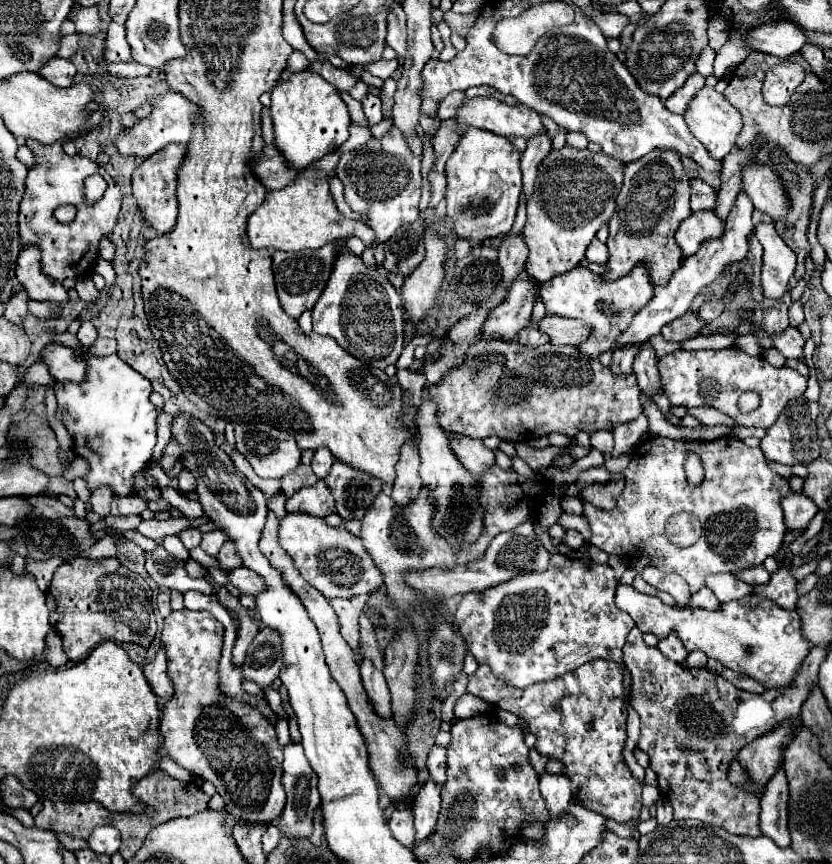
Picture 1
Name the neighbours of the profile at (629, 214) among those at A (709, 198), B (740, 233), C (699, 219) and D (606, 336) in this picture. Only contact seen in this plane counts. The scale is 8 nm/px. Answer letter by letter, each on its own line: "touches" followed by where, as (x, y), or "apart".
A: touches (690, 195)
B: touches (671, 274)
C: touches (676, 231)
D: touches (630, 271)

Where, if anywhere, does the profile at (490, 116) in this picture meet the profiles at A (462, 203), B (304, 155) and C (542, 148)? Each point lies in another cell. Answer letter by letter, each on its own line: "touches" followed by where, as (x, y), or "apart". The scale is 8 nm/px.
A: touches (488, 131)
B: apart
C: touches (535, 135)

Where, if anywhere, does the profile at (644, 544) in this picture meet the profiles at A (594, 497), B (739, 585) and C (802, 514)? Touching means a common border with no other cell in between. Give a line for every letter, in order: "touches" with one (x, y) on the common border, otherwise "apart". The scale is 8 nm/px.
A: touches (615, 498)
B: touches (715, 574)
C: touches (783, 512)

